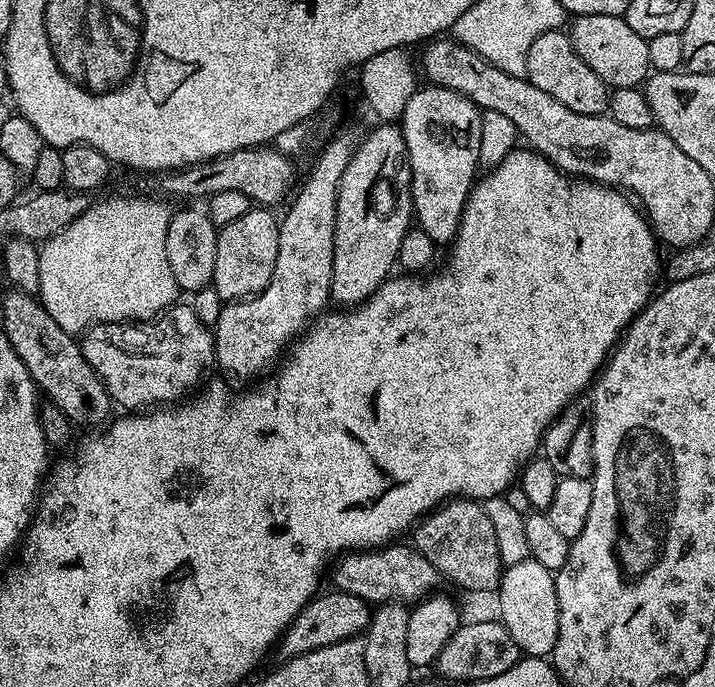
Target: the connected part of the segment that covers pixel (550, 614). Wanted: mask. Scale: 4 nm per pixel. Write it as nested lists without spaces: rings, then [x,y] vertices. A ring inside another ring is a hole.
[[[527,559],[505,567],[498,589],[500,596],[500,615],[503,624],[517,644],[519,651],[528,658],[551,657],[558,642],[558,594],[556,578],[542,566],[542,562]]]

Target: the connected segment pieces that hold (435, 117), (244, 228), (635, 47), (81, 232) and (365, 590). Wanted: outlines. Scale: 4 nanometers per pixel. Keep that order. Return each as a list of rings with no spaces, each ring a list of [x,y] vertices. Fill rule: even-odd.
[[[435,86],[421,87],[406,102],[404,114],[398,121],[398,127],[404,133],[408,165],[412,171],[412,210],[415,223],[437,246],[451,245],[460,231],[460,215],[464,213],[464,204],[468,193],[477,179],[480,164],[480,143],[482,142],[482,112],[474,101],[449,88]]]
[[[252,206],[242,218],[230,222],[230,226],[219,229],[218,258],[214,258],[214,278],[211,287],[216,288],[215,295],[221,301],[246,300],[249,296],[257,294],[270,282],[270,274],[274,274],[274,261],[278,259],[278,234],[280,233],[280,220],[272,217],[267,207]]]
[[[590,14],[578,16],[571,21],[570,35],[578,56],[609,89],[640,88],[650,75],[650,50],[647,40],[642,39],[624,21],[623,16],[610,14]]]
[[[112,196],[93,203],[66,230],[42,244],[42,303],[62,330],[83,334],[95,324],[139,322],[177,303],[178,289],[166,258],[166,230],[173,209],[144,196]]]
[[[393,542],[379,550],[361,550],[359,552],[346,552],[339,557],[331,565],[330,580],[334,583],[335,591],[345,592],[346,594],[354,594],[358,598],[371,602],[373,605],[379,606],[389,602],[399,602],[405,606],[415,605],[417,602],[433,595],[437,591],[436,588],[442,584],[440,572],[434,566],[430,566],[430,562],[420,552],[408,548],[401,542]]]

